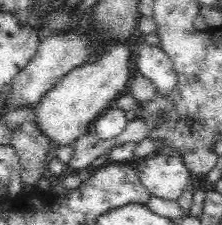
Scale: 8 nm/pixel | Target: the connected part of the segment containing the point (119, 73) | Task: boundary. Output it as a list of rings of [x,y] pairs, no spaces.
[[[125,43],[113,44],[95,62],[75,68],[62,76],[57,84],[47,90],[32,106],[32,120],[47,135],[54,151],[63,146],[74,145],[91,124],[112,106],[121,94],[127,92],[124,86],[128,79],[129,56]]]

